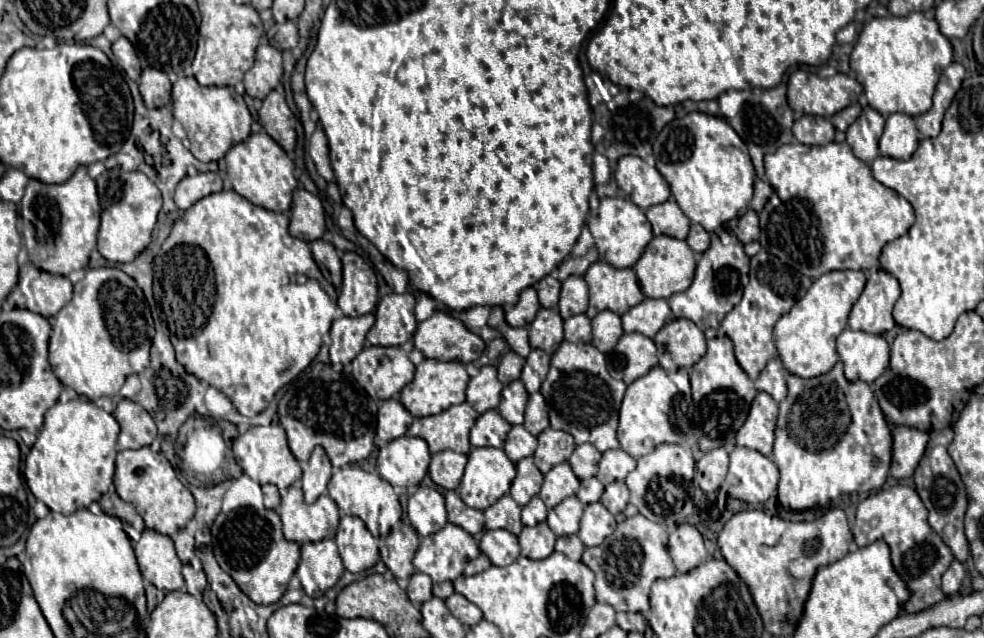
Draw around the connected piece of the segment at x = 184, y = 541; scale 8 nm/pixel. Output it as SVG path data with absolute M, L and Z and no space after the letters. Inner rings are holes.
M180 530L174 536L174 544L176 544L176 554L184 564L190 564L194 570L202 568L200 560L196 558L196 552L194 552L194 536L192 534L188 534L186 530Z

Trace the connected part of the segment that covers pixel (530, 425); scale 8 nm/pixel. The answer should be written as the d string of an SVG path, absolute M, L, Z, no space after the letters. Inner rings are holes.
M532 394L526 406L526 416L524 416L524 428L530 430L530 434L538 436L542 430L546 430L548 424L548 406L542 398L542 394Z

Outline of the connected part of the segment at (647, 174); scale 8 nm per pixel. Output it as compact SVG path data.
M622 156L614 178L618 188L624 190L624 194L642 210L670 198L670 186L662 174L638 156Z

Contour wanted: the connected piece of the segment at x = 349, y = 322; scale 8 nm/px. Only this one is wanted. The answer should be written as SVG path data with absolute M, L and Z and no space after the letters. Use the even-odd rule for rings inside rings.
M374 314L336 318L330 328L330 362L348 364L366 346L366 332L372 328L372 324Z

